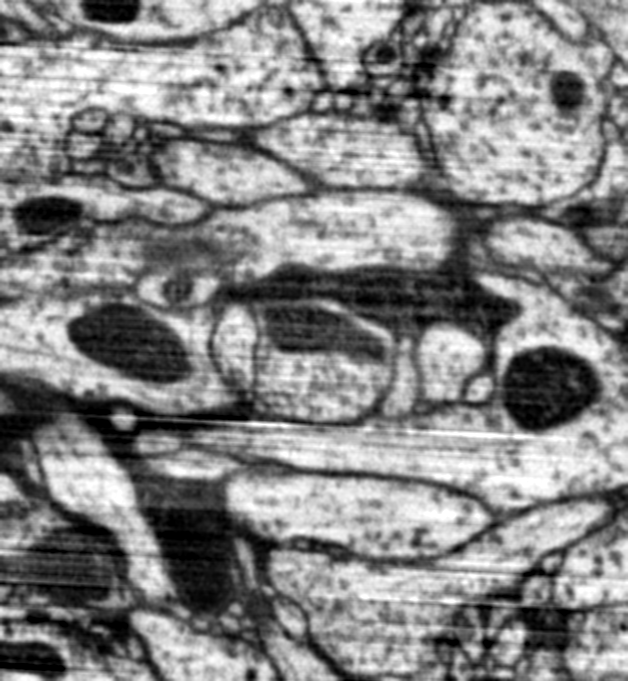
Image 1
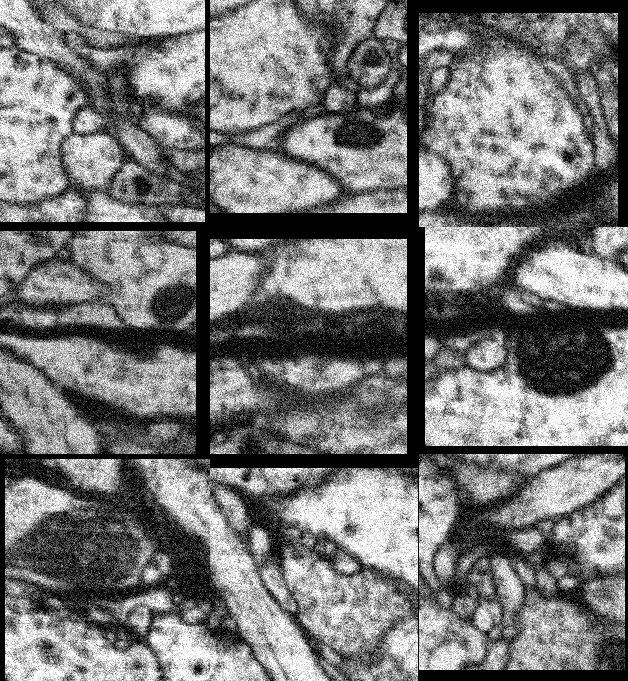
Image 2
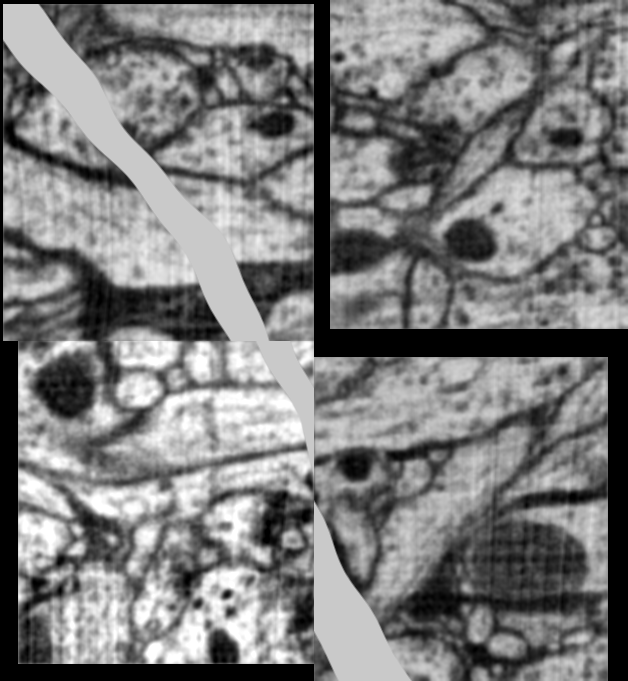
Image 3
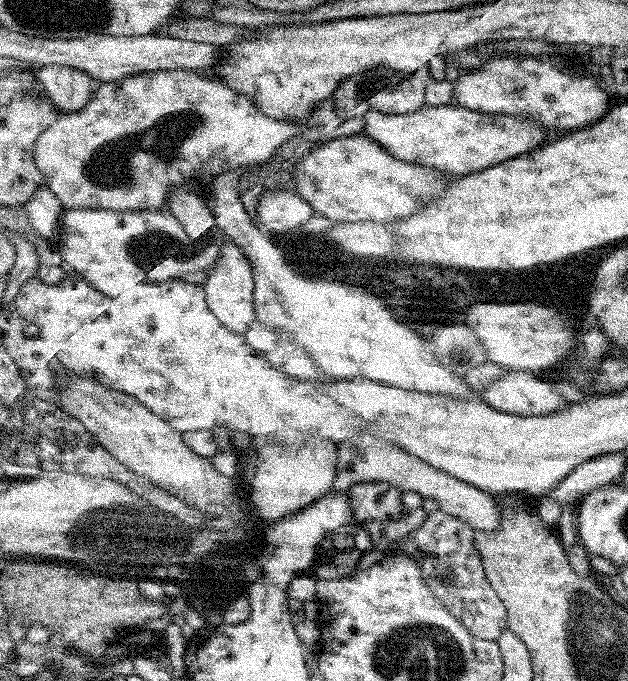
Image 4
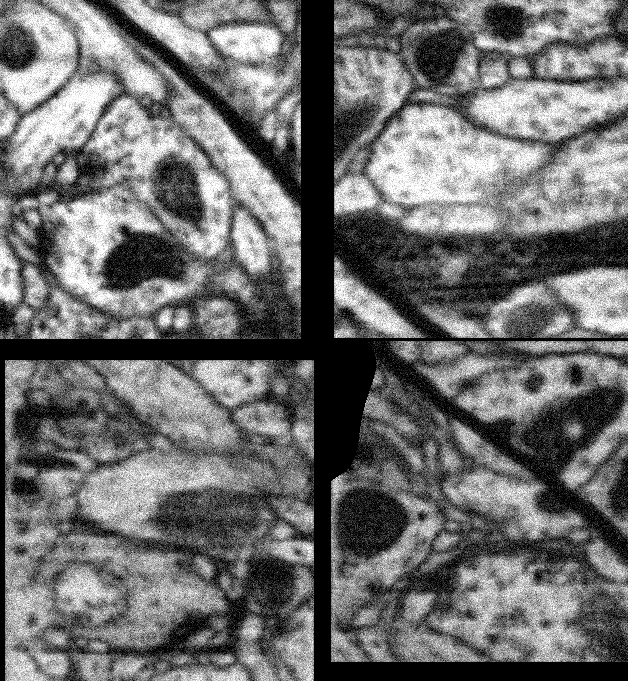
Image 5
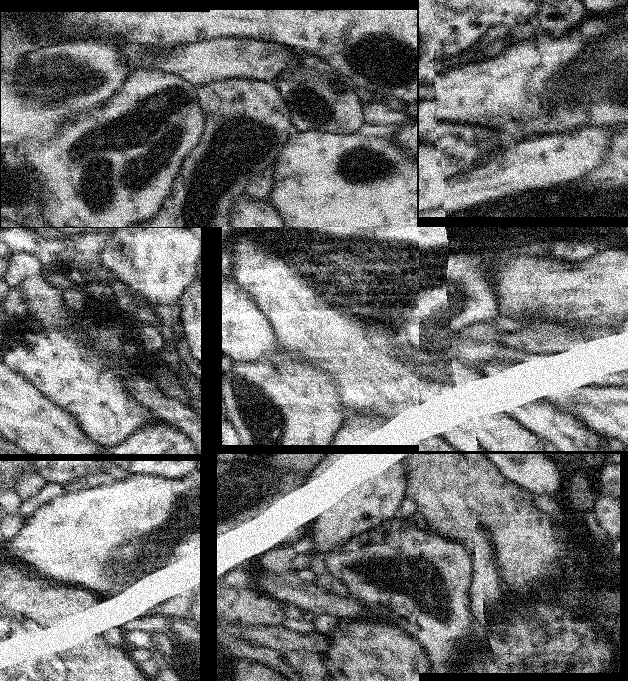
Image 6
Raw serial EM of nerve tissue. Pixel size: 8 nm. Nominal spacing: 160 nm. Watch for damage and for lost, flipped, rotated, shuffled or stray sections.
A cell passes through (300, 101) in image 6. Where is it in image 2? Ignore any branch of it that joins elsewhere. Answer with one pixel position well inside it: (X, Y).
(370, 66)

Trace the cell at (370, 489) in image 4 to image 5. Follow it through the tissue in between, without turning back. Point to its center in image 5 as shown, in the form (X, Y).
(127, 148)

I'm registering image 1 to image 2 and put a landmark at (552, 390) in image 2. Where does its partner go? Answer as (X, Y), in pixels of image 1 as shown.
(546, 422)

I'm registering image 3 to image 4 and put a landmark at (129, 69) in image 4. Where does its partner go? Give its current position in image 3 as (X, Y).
(524, 34)

